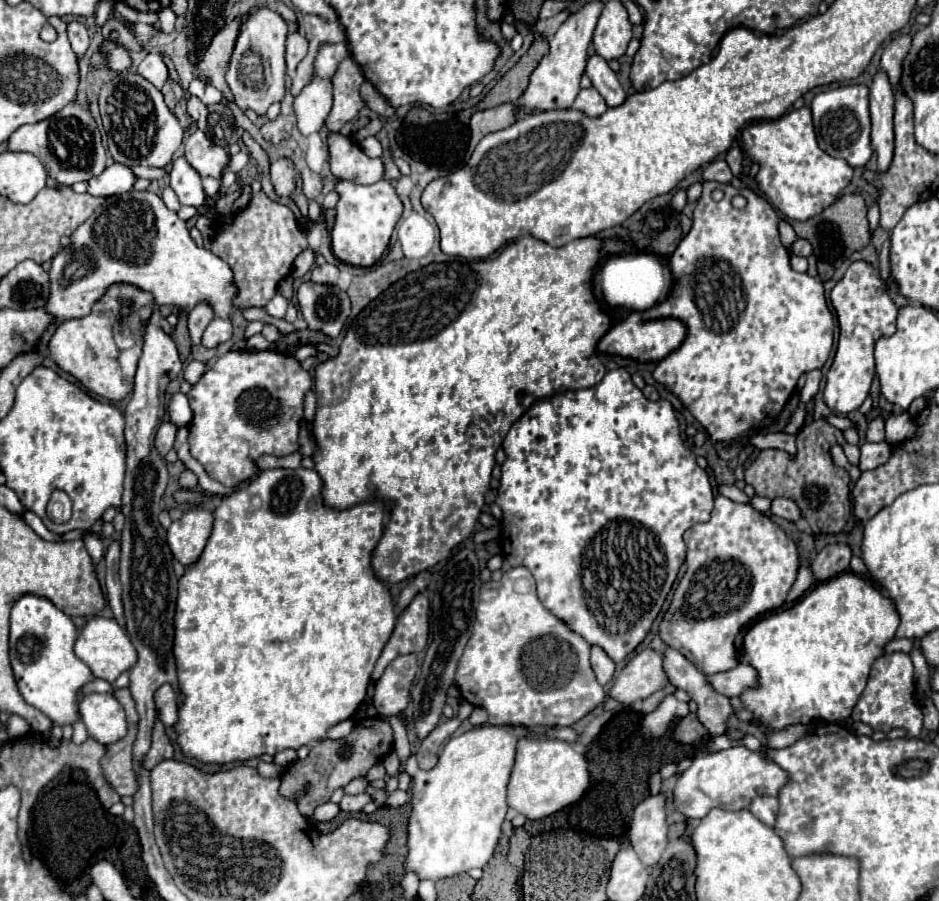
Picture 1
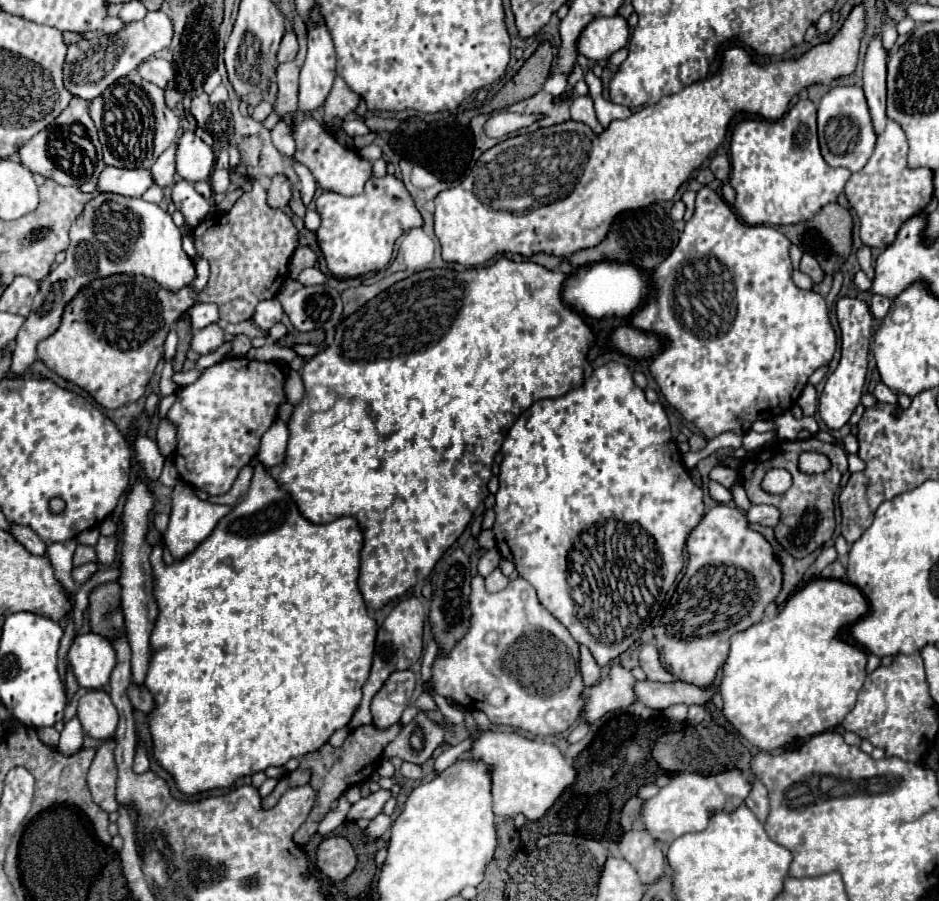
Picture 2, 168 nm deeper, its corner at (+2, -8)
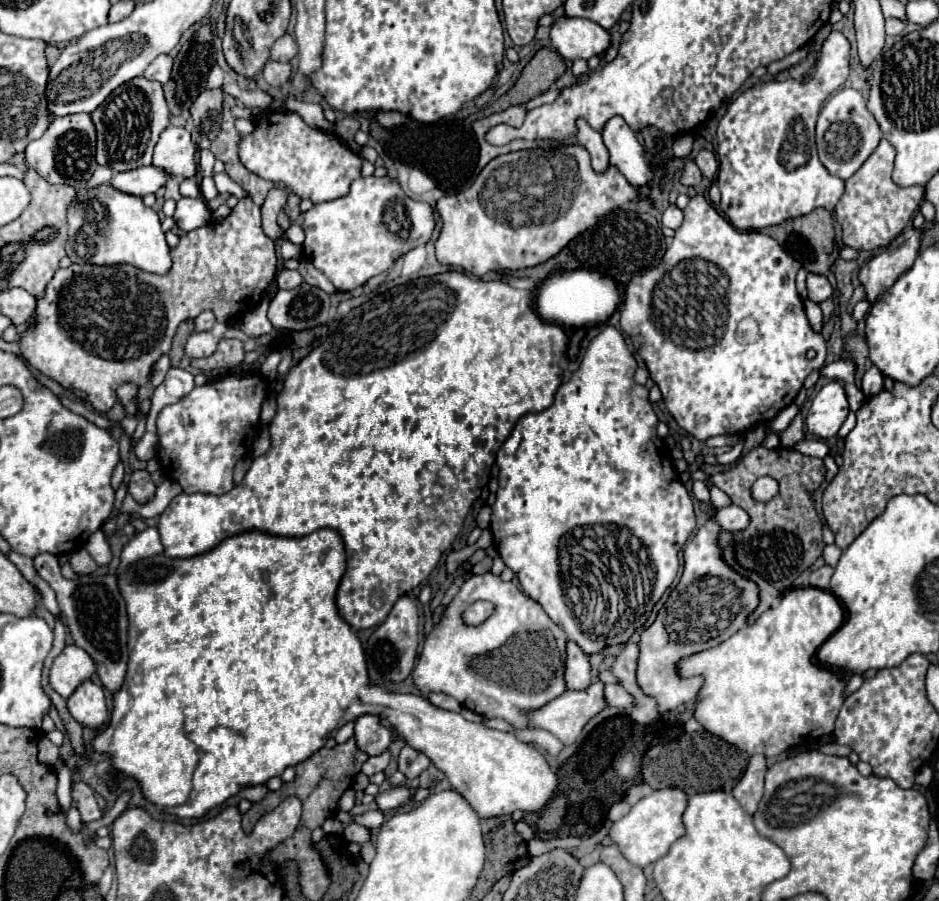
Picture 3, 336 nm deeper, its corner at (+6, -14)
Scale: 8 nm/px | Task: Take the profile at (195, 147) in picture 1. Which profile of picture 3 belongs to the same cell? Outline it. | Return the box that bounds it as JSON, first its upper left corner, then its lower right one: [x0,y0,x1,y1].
[153,126,197,178]

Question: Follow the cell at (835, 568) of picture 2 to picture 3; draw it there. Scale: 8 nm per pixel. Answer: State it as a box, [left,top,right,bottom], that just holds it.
[811,566,833,590]

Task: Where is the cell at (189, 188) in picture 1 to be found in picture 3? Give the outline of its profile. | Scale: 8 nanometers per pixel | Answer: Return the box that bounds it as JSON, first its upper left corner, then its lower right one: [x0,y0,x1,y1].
[173,198,211,232]

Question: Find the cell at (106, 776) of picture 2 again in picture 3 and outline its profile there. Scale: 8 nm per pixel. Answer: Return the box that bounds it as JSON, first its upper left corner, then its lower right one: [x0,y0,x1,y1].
[71,782,103,822]

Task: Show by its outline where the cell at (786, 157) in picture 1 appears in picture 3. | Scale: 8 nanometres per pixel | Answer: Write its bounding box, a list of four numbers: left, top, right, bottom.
[717,32,849,230]

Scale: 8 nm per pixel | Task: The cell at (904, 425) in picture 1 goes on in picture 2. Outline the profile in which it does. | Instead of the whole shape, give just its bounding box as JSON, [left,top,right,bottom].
[875,382,897,404]

